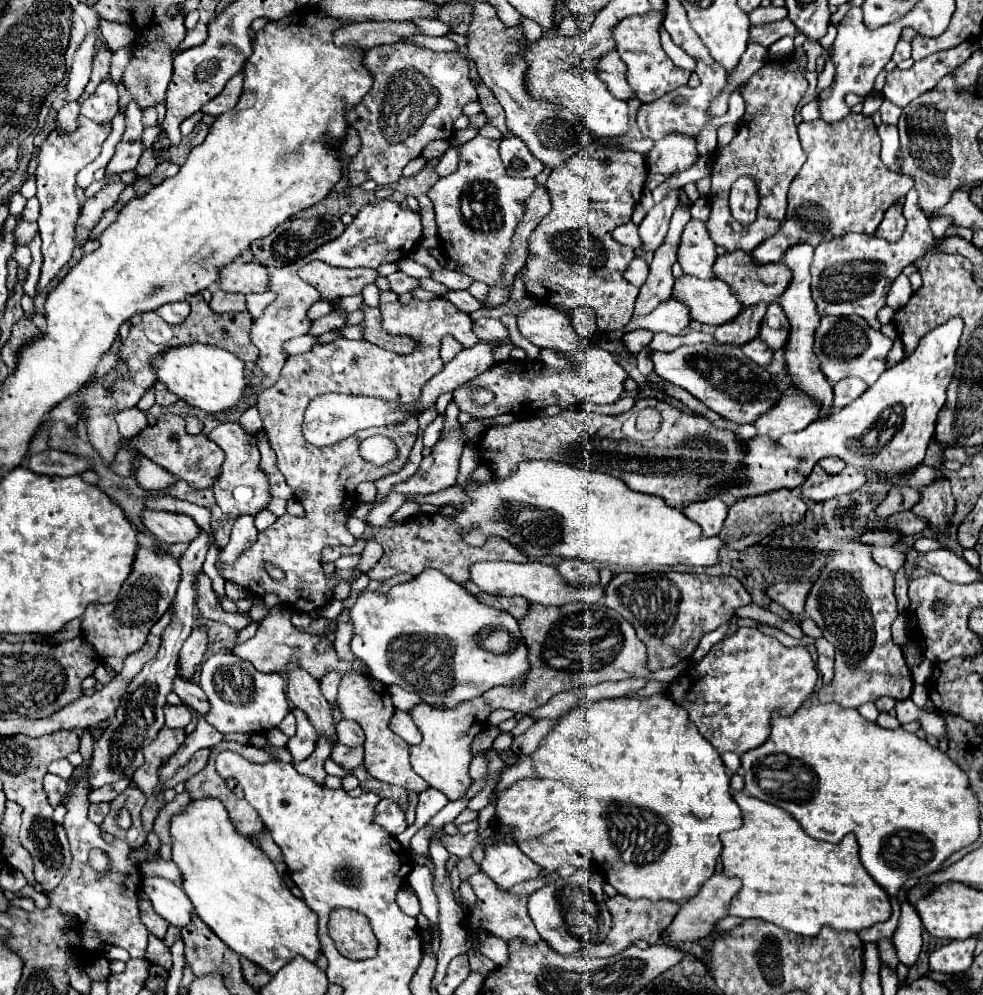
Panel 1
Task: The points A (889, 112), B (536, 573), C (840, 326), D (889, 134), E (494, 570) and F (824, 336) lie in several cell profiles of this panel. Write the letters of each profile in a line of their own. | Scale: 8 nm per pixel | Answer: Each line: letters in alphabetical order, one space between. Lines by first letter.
A
B E
C F
D

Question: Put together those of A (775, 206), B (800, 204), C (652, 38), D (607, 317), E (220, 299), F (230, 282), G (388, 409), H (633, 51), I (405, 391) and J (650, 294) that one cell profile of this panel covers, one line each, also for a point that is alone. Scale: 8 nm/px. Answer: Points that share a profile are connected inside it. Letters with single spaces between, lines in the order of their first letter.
A
B
C H
D
E
F
G
I
J

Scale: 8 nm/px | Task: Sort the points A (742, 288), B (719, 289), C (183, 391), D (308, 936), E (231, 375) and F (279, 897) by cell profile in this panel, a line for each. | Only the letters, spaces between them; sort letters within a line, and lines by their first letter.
A
B
C E
D F

